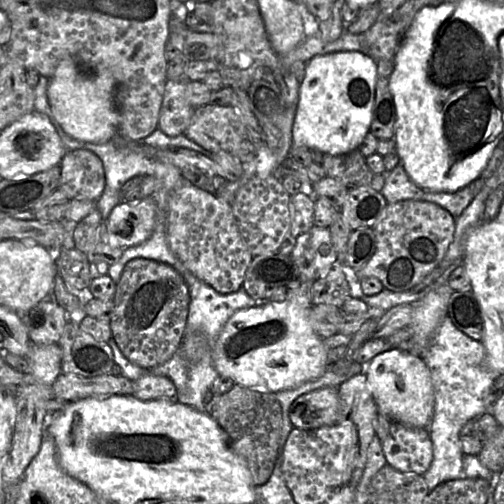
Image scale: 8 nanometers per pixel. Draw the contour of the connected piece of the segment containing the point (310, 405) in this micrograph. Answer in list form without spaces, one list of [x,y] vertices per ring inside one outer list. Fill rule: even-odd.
[[[324,387],[300,396],[290,406],[289,416],[293,427],[300,430],[333,425],[339,419],[337,388]]]

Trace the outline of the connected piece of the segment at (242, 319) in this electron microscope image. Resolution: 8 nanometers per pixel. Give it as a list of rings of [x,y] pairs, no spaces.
[[[302,282],[283,301],[257,301],[254,307],[238,310],[229,318],[215,341],[210,342],[213,366],[220,376],[230,377],[236,384],[253,390],[278,393],[317,379],[327,371],[330,365],[323,338],[315,333],[310,321],[313,282]]]

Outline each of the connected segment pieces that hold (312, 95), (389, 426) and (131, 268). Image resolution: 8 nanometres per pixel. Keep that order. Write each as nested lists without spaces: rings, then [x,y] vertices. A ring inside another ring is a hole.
[[[338,51],[314,56],[300,83],[292,127],[292,147],[305,146],[339,155],[359,149],[370,131],[375,99],[377,61],[359,51]]]
[[[378,412],[376,435],[379,437],[387,465],[403,473],[424,475],[433,461],[433,446],[428,429],[405,426]]]
[[[145,258],[130,260],[117,283],[110,327],[118,347],[132,363],[152,369],[180,348],[187,324],[190,292],[184,277],[172,266]]]

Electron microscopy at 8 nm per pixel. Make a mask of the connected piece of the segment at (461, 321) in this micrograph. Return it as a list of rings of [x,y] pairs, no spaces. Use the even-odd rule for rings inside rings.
[[[472,290],[452,292],[448,302],[448,317],[464,334],[481,341],[483,321],[480,307]]]

